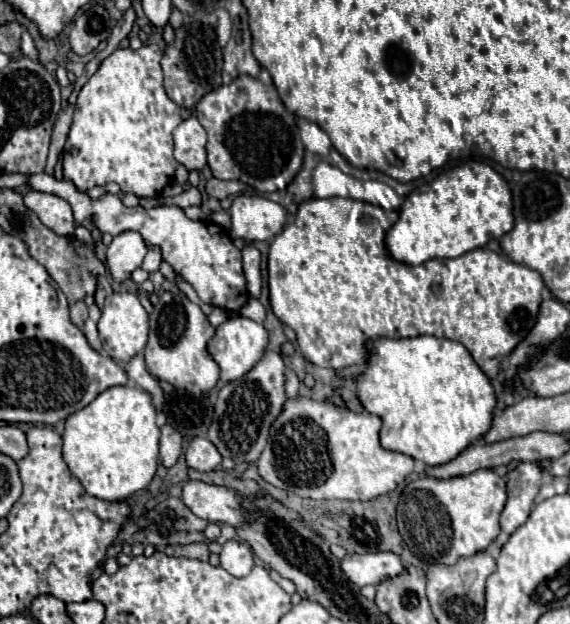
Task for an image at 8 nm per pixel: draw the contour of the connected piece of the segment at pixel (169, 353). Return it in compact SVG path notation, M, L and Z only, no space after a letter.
M162 292L150 314L150 338L146 344L146 368L152 376L170 382L174 388L184 388L190 394L206 394L220 380L220 370L210 358L208 342L214 336L214 326L198 304L190 302L184 292Z

